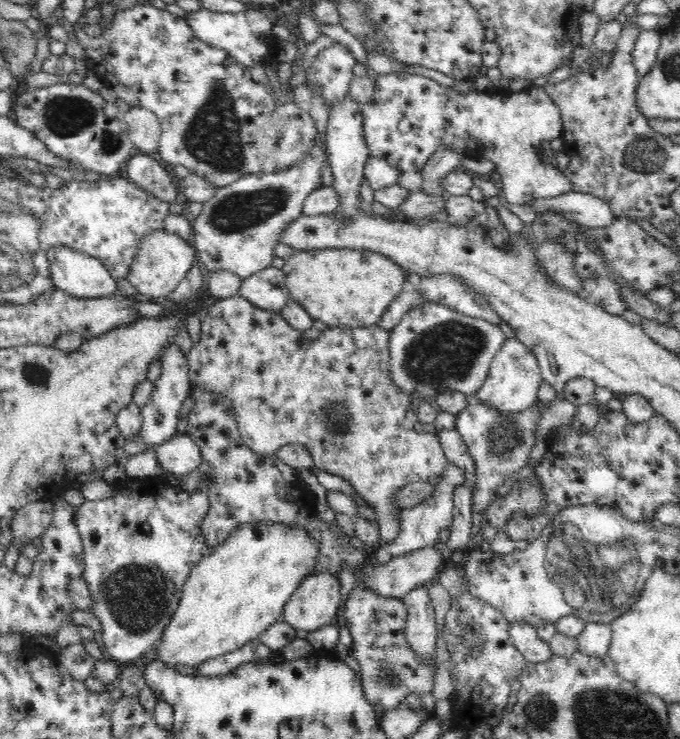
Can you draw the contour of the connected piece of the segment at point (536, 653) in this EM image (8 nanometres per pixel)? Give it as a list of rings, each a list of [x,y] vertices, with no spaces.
[[[524,622],[511,624],[510,628],[512,643],[529,663],[544,662],[553,655],[549,641],[540,640],[536,629],[536,626]]]

